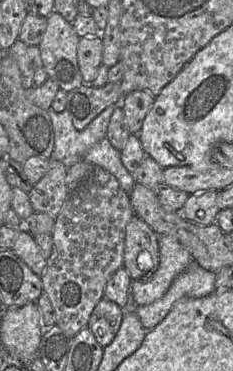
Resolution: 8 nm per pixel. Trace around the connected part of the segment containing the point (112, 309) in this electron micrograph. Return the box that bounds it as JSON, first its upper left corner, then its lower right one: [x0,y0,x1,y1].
[87,297,123,348]

